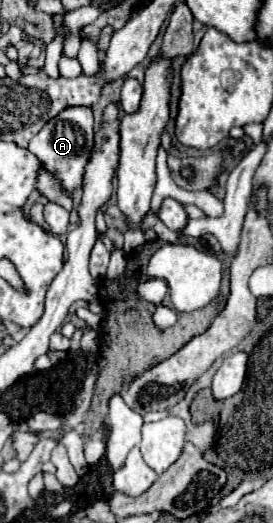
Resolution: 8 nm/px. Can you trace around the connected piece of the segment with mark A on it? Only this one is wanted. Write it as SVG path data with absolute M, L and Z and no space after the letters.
M67 107L55 119L47 121L45 127L29 141L29 151L39 157L43 167L47 167L47 171L53 173L53 177L71 198L75 189L83 187L83 167L87 167L91 147L95 145L93 123L95 121L91 107Z

